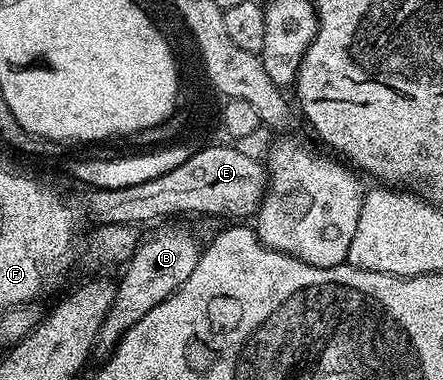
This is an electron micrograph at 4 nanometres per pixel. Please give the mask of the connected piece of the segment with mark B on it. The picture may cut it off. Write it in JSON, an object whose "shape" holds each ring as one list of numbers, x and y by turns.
{"shape":[[173,223,162,224,157,227,162,229,155,230,146,241,144,238,124,266,125,274,119,277,113,306,103,319,103,327,97,336,98,350,112,350,132,325,139,323,139,319,143,319,143,315,147,315,151,307,163,303,163,299,167,299,178,287,187,283,187,275,195,271,195,263,199,263,202,250,202,246,197,245,196,235,181,225,169,224]]}

